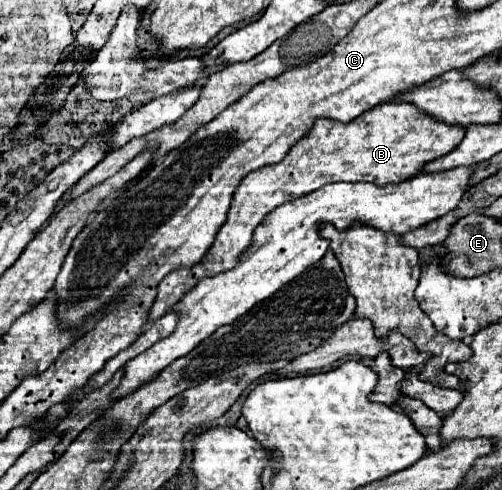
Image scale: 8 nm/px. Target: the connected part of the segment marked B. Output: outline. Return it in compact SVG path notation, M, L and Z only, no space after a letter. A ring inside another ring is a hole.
M404 101L376 105L350 123L318 119L318 123L314 123L314 127L292 147L290 153L286 153L280 163L266 165L242 179L234 193L226 221L202 261L194 267L172 271L158 285L158 297L150 309L150 321L156 321L170 311L200 279L232 269L238 263L238 255L250 247L252 233L258 223L262 223L264 217L278 205L338 181L368 181L378 187L402 183L418 175L426 163L448 155L462 141L462 135L464 127L430 119L430 115Z

